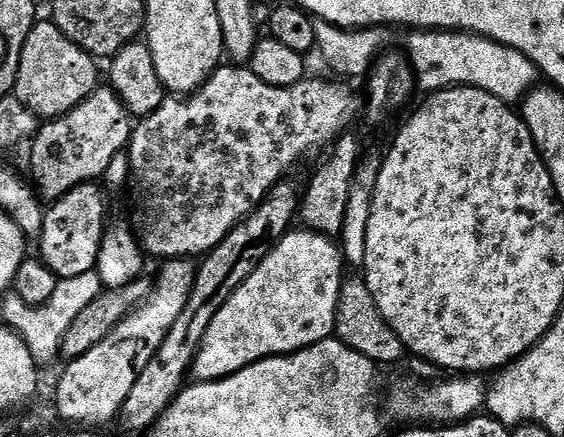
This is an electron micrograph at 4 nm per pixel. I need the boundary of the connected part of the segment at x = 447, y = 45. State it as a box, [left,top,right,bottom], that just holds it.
[406,31,539,102]

